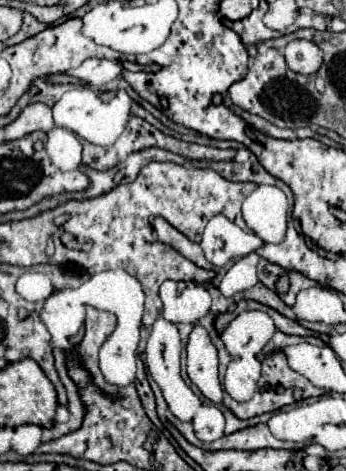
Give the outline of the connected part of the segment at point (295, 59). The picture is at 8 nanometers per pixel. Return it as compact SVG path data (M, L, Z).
M292 40L286 48L284 48L284 56L288 66L304 76L316 74L320 64L322 64L322 52L320 48L310 42L310 40Z

